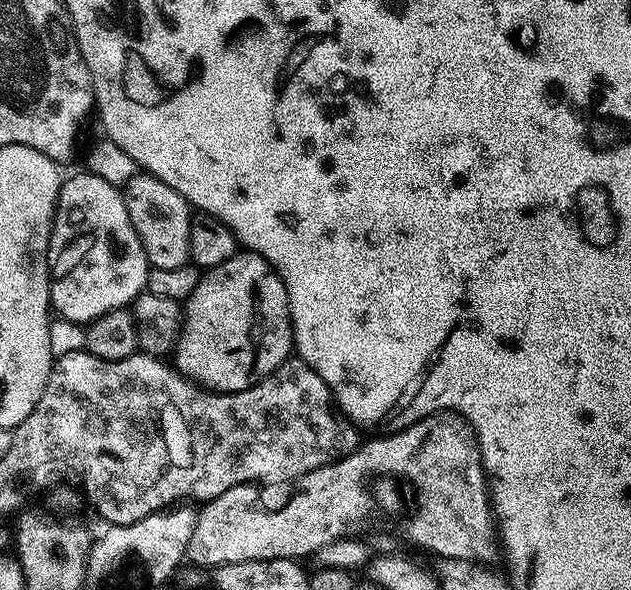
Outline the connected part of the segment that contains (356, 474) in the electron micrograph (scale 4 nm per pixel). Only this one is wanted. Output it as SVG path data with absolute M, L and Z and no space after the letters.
M441 413L430 414L404 430L374 436L378 438L352 451L343 462L334 460L308 472L304 479L306 490L283 502L258 499L254 491L257 489L250 486L228 488L228 492L210 499L197 511L194 527L186 541L185 561L198 568L213 568L240 560L302 560L305 554L317 553L321 546L343 537L342 525L346 518L358 518L365 512L366 490L362 481L366 473L369 470L382 472L387 466L413 467L417 458L423 457L421 444L423 433L427 432L438 433L439 465L425 473L426 502L418 522L414 523L414 544L432 550L438 558L489 563L494 550L496 554L496 519L492 513L486 471L482 469L478 439L468 437L461 417Z

